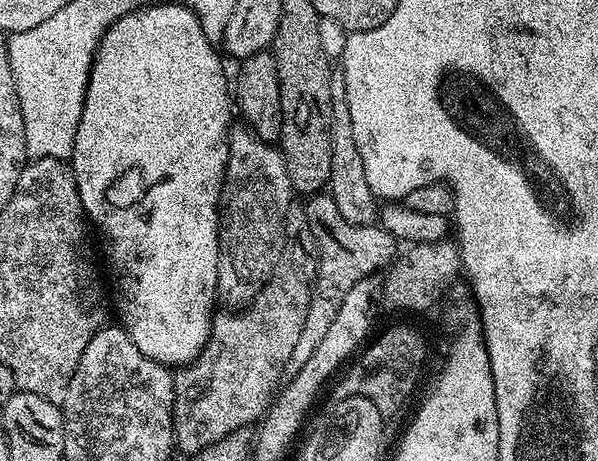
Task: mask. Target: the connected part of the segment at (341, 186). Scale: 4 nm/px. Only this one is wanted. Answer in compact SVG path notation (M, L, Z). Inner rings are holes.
M342 69L331 71L331 147L333 148L333 168L329 168L329 180L326 189L337 209L349 224L370 226L379 217L380 203L375 193L369 188L369 180L365 180L365 164L361 164L361 152L357 152L357 140L353 140L353 128L349 120L349 104L345 96L345 76Z

